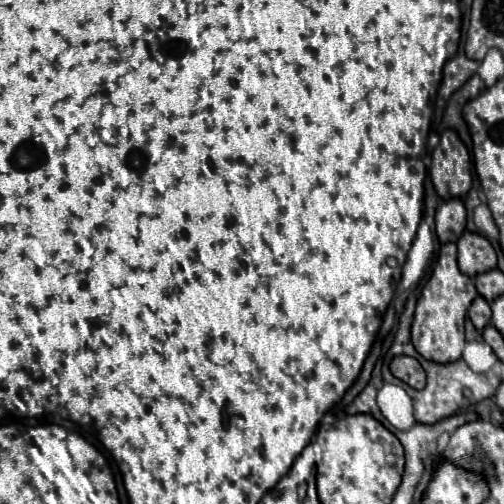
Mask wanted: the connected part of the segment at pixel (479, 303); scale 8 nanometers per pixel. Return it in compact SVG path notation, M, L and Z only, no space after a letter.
M477 295L469 307L469 319L481 331L491 321L491 305Z

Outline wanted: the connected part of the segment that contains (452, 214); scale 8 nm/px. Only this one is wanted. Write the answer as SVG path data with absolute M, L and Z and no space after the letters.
M453 197L447 201L441 201L435 215L435 231L441 243L457 241L461 233L465 231L465 205L463 199Z

